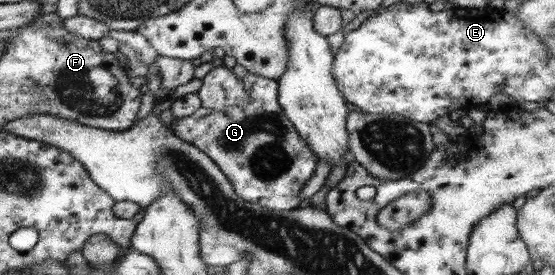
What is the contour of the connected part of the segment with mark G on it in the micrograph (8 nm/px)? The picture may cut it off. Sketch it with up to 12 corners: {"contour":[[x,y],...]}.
{"contour":[[248,72],[247,104],[201,106],[177,137],[211,157],[244,201],[299,207],[318,163]]}

